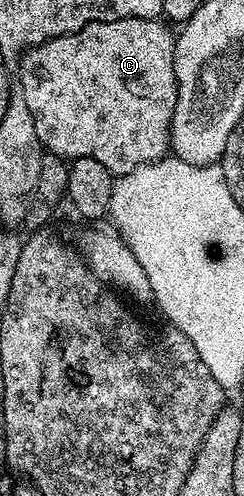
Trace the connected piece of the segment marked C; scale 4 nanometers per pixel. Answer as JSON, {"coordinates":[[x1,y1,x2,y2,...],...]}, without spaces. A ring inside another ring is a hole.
{"coordinates":[[120,18,114,22,91,22,81,30,75,31,74,34,64,34,58,38,51,38,47,42,42,42,39,46,26,49,19,62,19,67,21,66,19,92,25,97,27,108,31,108,31,116,35,120,35,136,39,136,42,147,48,153,58,154,66,160,74,158,99,160,99,164,103,164,103,168,107,168,115,176,131,172,147,162,159,162,166,157,171,150,169,129,171,128,171,116,175,112,175,100,177,99,177,81,173,67,175,34,168,28,170,29,164,21,148,18]]}

